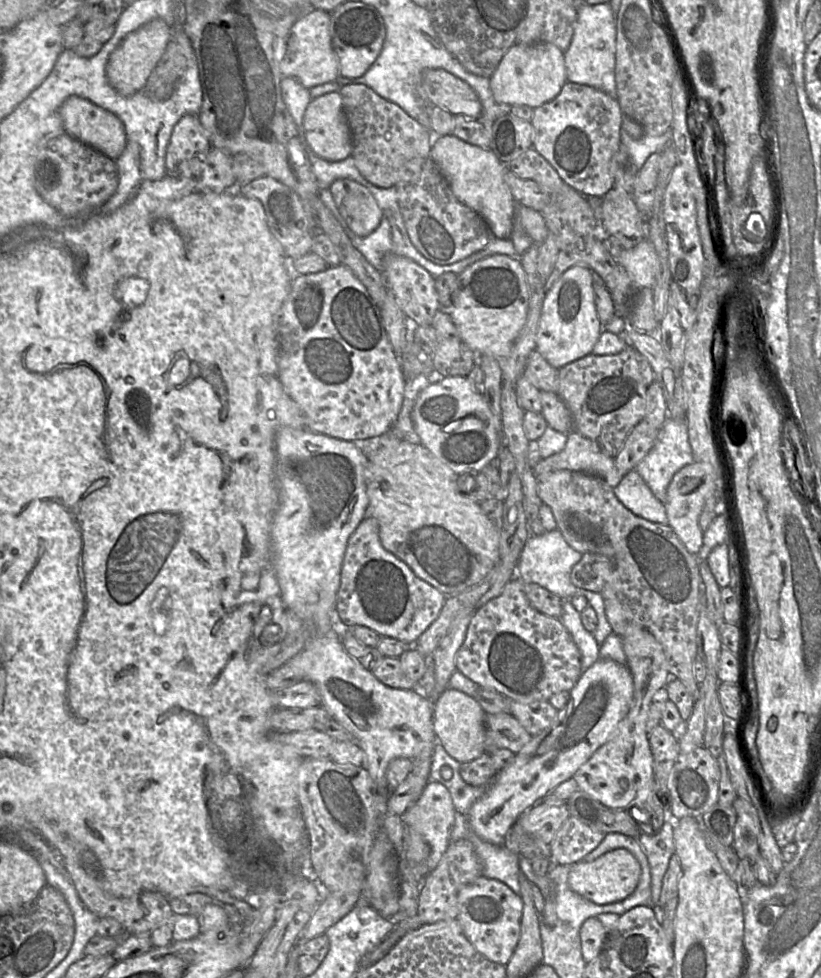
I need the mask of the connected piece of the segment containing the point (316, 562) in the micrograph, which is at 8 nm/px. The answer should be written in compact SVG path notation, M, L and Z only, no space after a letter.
M281 427L277 430L274 439L275 451L275 482L279 494L279 503L275 511L272 528L271 528L271 555L272 562L276 574L278 584L281 589L282 599L284 604L293 611L301 619L308 621L313 626L313 637L307 642L304 648L292 657L288 662L290 665L300 671L300 675L304 681L311 682L318 694L320 695L320 704L331 715L332 719L336 720L344 728L346 728L354 737L358 745L366 754L367 770L373 780L376 782L380 790L387 795L390 795L389 785L386 781L386 771L388 765L396 758L408 758L416 760L418 758L426 758L433 754L436 745L438 744L437 737L434 731L433 718L433 703L426 697L422 691L416 692L414 690L404 690L391 688L380 682L372 671L365 669L356 659L350 656L344 648L341 637L341 623L336 612L337 593L340 586L341 567L347 547L348 539L367 516L368 495L365 482L365 471L367 465L367 457L363 451L358 447L358 444L350 441L340 440L326 435L313 432L309 429L296 429L292 427Z

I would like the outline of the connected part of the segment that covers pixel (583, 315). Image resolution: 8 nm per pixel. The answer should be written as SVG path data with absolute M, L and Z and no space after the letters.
M582 265L568 268L545 293L539 319L535 349L554 368L592 353L604 326L602 326L594 302L594 274Z

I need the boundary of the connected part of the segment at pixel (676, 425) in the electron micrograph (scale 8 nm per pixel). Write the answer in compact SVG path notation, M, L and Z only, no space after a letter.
M668 417L659 430L654 447L633 470L642 477L653 495L664 504L666 490L674 474L693 462L686 417Z

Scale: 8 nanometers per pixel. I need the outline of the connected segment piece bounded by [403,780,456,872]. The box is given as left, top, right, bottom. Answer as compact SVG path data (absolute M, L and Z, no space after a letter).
M429 781L417 801L403 815L403 823L410 823L424 837L431 848L425 862L428 872L433 871L440 863L450 845L450 833L454 825L456 809L449 790L441 783Z

